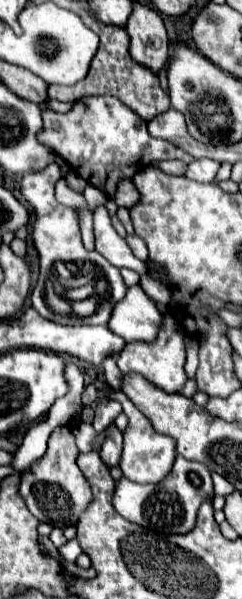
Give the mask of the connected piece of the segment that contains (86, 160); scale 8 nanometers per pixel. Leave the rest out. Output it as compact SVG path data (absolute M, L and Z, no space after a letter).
M86 96L74 104L66 114L52 110L42 112L44 132L38 134L46 146L54 148L60 158L90 186L102 190L106 196L116 194L120 180L130 180L138 170L160 160L184 160L194 162L190 154L180 150L170 142L152 138L146 130L146 120L142 120L134 110L114 96Z

